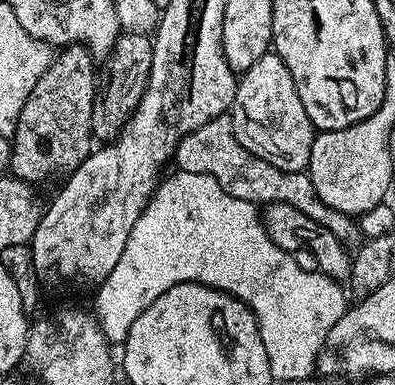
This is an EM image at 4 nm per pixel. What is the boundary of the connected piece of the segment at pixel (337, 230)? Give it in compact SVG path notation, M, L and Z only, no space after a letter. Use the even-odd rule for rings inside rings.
M229 113L211 119L211 123L203 123L203 127L186 135L177 144L175 165L176 161L176 168L180 172L211 175L211 179L215 179L219 187L223 187L223 191L235 195L235 199L247 199L252 205L258 207L271 203L287 203L303 211L303 215L315 219L315 223L327 227L331 235L335 235L343 242L352 242L352 237L358 236L358 222L350 214L335 211L318 199L308 172L285 173L279 167L271 167L271 163L263 159L252 157L235 139L233 118Z

